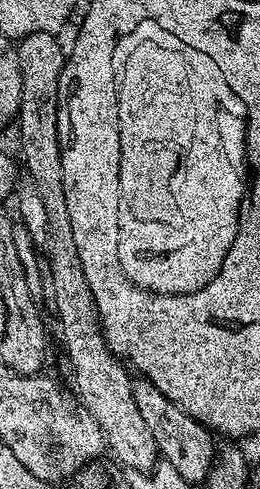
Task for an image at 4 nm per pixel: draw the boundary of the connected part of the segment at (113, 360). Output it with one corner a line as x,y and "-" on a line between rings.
36,32
19,39
17,45
22,90
16,127
18,126
19,132
22,133
22,158
26,161
27,172
30,173
27,174
29,181
34,183
36,192
40,194
47,216
47,242
44,252
50,256
50,286
54,289
54,310
58,313
58,326
62,329
66,358
70,361
71,372
74,373
73,393
85,410
93,414
96,424
100,424
109,453
114,453
123,462
121,465
127,471
149,472
159,461
158,445
151,430
148,429
148,424
144,424
144,420
140,417
140,408
136,408
136,396
132,396
134,384
131,371
121,359
115,357
105,336
102,335
102,325
98,322
98,309
94,303
92,288
88,288
88,280
84,276
84,264
80,264
80,252
76,252
76,236
72,236
72,220
69,219
64,186
64,164
58,139
59,76
66,59
66,50
58,40
59,37
55,34

